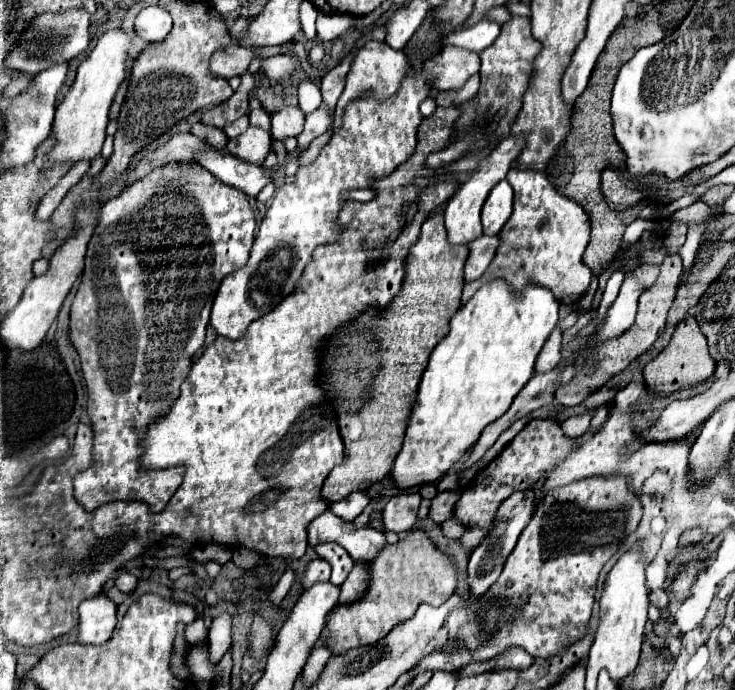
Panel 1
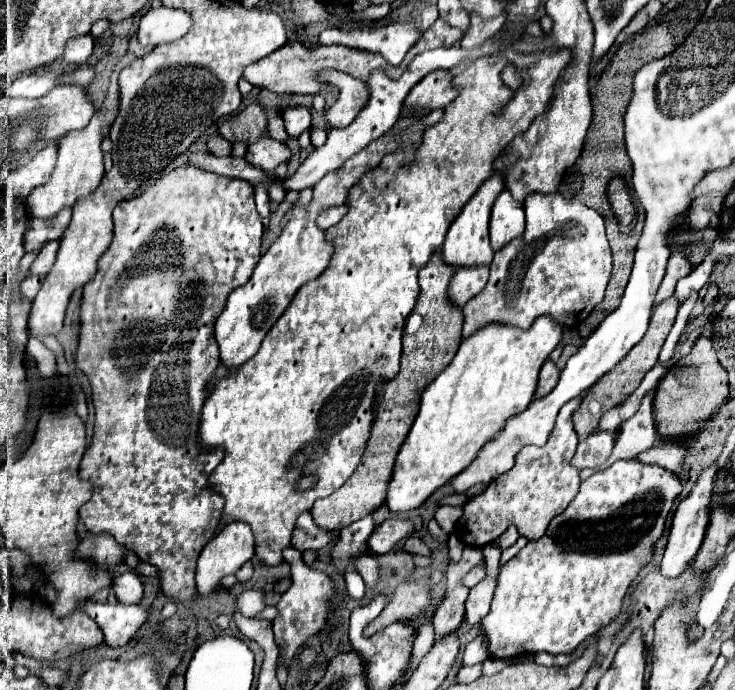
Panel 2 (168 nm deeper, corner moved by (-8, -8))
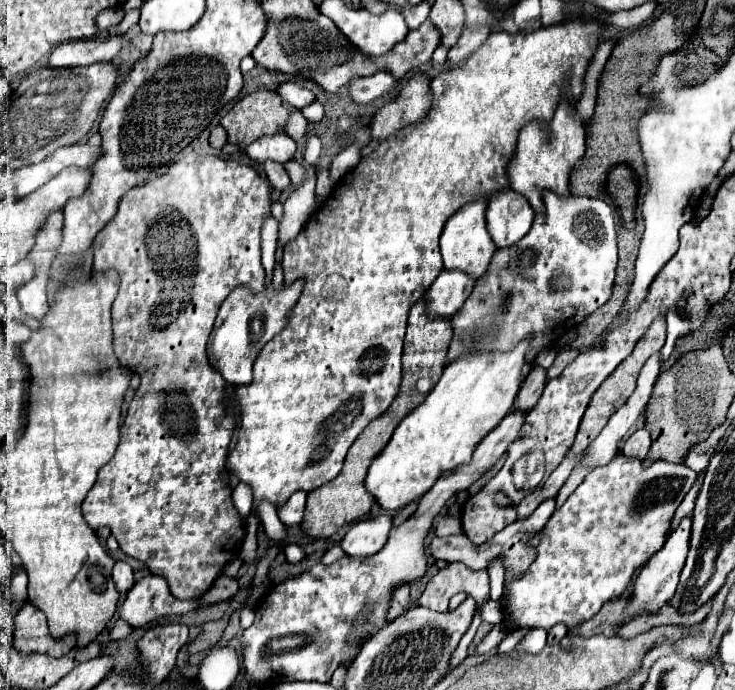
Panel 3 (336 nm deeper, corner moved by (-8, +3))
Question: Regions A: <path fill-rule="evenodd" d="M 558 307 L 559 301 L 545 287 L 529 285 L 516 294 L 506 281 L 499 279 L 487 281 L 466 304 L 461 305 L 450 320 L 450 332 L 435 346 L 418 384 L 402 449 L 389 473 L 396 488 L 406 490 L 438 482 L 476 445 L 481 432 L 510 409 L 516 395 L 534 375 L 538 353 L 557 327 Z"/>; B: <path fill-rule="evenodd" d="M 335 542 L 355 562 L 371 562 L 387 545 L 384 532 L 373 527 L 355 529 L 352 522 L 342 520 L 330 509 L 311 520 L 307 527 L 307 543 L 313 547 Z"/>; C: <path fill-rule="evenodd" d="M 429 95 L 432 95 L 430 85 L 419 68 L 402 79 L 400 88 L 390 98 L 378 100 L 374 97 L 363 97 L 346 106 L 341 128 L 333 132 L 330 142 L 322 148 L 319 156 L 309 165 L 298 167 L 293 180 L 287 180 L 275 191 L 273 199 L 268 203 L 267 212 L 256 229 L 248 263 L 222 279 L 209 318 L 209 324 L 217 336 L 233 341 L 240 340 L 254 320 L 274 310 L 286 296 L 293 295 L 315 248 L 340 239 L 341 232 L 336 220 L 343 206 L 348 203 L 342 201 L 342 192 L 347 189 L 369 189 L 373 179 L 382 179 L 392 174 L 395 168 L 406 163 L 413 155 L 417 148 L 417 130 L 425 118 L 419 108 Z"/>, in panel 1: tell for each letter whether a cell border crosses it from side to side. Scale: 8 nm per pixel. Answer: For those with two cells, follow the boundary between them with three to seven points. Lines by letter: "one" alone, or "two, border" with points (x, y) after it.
A: one
B: one
C: one

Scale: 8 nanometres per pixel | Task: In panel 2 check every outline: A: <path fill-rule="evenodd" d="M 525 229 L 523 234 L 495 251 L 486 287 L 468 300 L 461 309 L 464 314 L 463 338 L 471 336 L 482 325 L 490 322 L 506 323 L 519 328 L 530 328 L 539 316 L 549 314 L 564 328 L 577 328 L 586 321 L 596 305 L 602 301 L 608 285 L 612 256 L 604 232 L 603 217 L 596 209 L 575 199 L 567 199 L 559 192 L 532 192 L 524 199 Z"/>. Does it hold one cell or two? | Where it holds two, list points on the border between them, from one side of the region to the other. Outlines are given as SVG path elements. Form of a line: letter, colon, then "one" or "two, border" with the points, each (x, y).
A: one

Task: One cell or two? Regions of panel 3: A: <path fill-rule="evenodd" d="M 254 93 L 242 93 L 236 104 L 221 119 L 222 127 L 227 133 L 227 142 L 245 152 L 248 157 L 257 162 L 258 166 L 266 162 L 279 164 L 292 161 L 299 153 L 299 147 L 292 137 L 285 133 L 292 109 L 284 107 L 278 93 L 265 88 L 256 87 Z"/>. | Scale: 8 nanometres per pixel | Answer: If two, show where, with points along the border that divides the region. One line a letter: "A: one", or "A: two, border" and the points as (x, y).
A: two, border (284, 132), (266, 134), (257, 138), (245, 148), (245, 151)

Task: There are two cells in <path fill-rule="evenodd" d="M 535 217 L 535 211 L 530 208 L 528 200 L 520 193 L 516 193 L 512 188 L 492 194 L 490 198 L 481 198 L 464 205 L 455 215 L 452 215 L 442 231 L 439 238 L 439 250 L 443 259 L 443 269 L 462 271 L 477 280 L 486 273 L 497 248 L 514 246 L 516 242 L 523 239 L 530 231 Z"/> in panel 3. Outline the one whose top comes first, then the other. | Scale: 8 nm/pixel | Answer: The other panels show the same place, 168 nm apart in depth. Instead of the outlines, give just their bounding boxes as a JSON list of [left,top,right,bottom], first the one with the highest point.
[[486,188,535,248],[439,198,497,280]]

